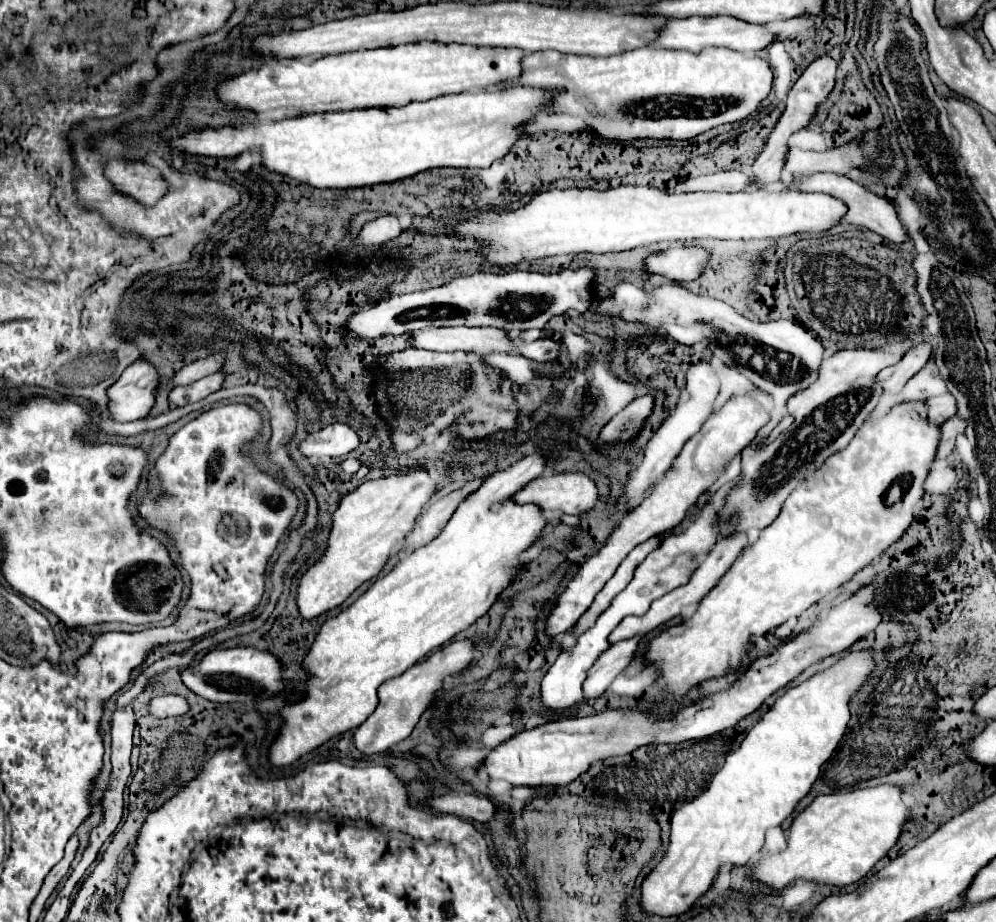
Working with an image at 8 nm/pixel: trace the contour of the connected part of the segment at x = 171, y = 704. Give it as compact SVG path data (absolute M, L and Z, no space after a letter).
M163 695L163 697L155 697L147 703L147 711L157 717L157 719L165 719L165 717L173 717L173 715L183 715L187 711L187 701L179 695Z

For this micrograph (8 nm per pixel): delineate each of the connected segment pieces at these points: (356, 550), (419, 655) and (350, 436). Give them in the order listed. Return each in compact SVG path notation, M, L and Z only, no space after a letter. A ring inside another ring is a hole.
M423 469L365 481L345 495L333 513L325 553L297 577L299 585L295 601L301 619L311 621L321 613L339 607L361 583L373 579L383 569L385 561L401 547L405 535L413 529L415 517L433 495L435 483Z
M529 455L513 467L507 467L505 471L489 477L481 487L459 503L439 537L435 537L429 545L409 553L387 575L377 579L351 607L323 623L309 653L301 661L301 669L305 671L305 689L301 697L279 709L281 729L267 753L267 759L273 767L291 765L329 739L357 729L377 707L377 687L383 681L401 675L411 665L421 661L429 651L441 647L489 611L497 595L513 581L519 553L529 549L529 545L537 541L537 535L545 527L541 509L533 505L515 505L507 497L511 497L527 481L543 475L549 461L551 459L543 455ZM505 567L513 569L507 573Z
M335 423L321 431L307 435L299 443L299 451L305 457L319 455L319 457L337 459L337 457L351 453L357 445L359 445L359 435L351 427L347 427L343 423Z

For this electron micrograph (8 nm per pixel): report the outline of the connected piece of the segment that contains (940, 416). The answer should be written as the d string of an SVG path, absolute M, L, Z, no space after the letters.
M951 395L927 397L923 403L925 403L925 409L927 409L927 419L931 421L931 425L941 425L947 417L955 415L955 403L953 403Z

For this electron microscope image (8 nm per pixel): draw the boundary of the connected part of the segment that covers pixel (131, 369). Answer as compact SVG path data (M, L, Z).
M135 361L107 389L109 419L117 423L143 419L155 403L157 371L147 361Z

